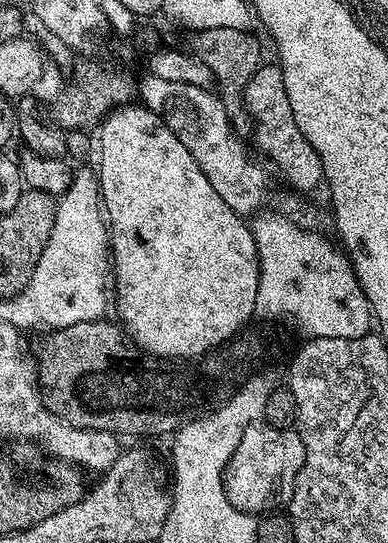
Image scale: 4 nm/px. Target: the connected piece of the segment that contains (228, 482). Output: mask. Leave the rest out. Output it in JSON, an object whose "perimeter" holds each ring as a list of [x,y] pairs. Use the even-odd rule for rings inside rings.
{"perimeter":[[[262,420],[244,428],[244,436],[240,436],[240,444],[236,444],[236,452],[230,465],[222,472],[222,483],[230,503],[255,516],[265,516],[285,507],[288,502],[287,495],[284,490],[282,494],[277,480],[270,478],[278,470],[278,454],[284,453],[285,450],[290,453],[291,475],[297,476],[306,459],[304,440],[297,429],[281,430],[275,426],[267,426]],[[282,442],[286,442],[286,446]]]}

